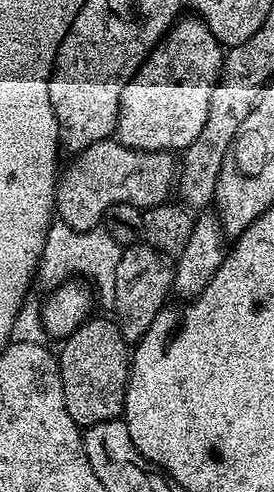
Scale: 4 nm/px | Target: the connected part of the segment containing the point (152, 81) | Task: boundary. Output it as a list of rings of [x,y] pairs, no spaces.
[[[183,16],[176,21],[175,25],[167,31],[162,42],[156,45],[155,49],[148,54],[147,59],[140,64],[139,70],[129,80],[129,84],[123,89],[121,96],[121,104],[117,108],[119,125],[117,127],[117,141],[123,146],[127,146],[130,150],[155,151],[162,150],[164,152],[182,152],[186,150],[189,144],[193,144],[197,140],[197,136],[201,136],[201,128],[205,128],[205,120],[209,116],[209,104],[213,96],[215,82],[219,78],[219,70],[223,66],[223,56],[225,50],[218,38],[213,36],[213,32],[206,26],[202,18],[198,16]]]

